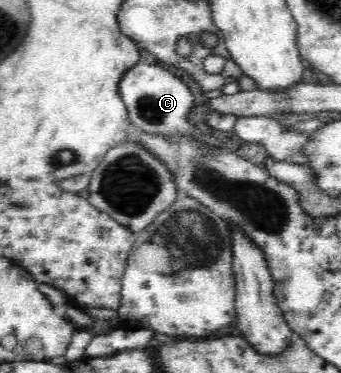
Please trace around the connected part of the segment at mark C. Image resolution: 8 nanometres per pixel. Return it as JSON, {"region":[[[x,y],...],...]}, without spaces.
{"region":[[[144,61],[127,69],[127,73],[123,73],[123,77],[121,77],[119,91],[131,123],[137,125],[144,133],[154,133],[154,135],[163,137],[173,137],[180,133],[180,135],[188,135],[188,137],[198,139],[208,145],[222,146],[222,143],[219,144],[216,138],[201,132],[197,125],[189,123],[187,115],[195,107],[193,93],[179,77],[158,64],[148,64],[147,61]]]}

